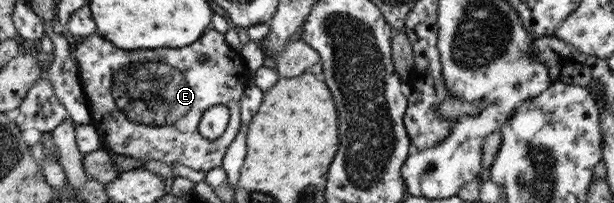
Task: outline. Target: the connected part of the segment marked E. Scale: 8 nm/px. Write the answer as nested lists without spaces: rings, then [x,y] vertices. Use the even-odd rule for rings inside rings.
[[[208,29],[196,43],[182,49],[160,49],[158,55],[156,49],[122,51],[106,39],[102,39],[102,35],[98,33],[72,45],[82,89],[89,103],[92,117],[90,124],[96,128],[99,136],[103,137],[106,147],[112,153],[141,159],[144,162],[156,159],[169,166],[180,163],[202,172],[222,167],[226,150],[240,129],[241,97],[254,76],[246,67],[246,61],[241,54],[228,45],[222,33]],[[216,105],[225,106],[229,110],[229,122],[222,137],[210,141],[200,135],[198,125],[203,114]]]

